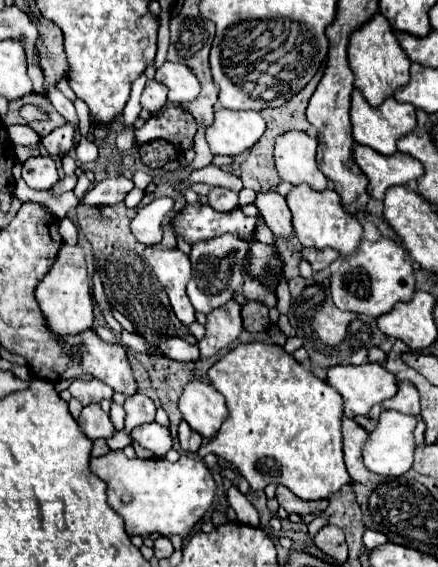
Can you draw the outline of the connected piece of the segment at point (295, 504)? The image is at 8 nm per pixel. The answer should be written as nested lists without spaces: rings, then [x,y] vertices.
[[[277,486],[277,500],[279,504],[287,510],[287,512],[295,512],[295,514],[317,514],[323,512],[329,504],[329,500],[313,500],[313,502],[305,502],[301,498],[297,498],[289,488],[285,486]]]

